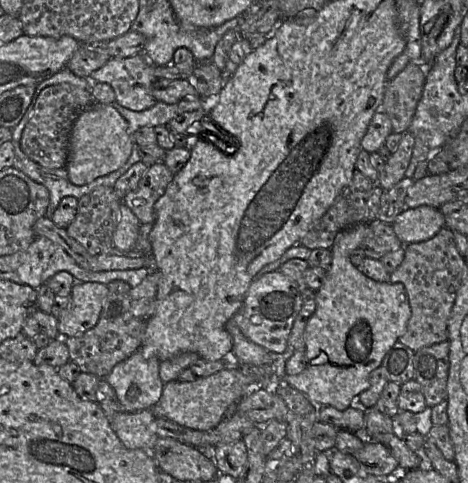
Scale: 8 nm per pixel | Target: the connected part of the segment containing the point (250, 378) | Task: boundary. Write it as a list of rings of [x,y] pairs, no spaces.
[[[227,366],[213,375],[197,377],[193,382],[167,382],[158,405],[163,411],[163,418],[190,429],[204,431],[216,427],[223,420],[229,405],[238,403],[246,394],[258,389],[261,388],[257,387],[254,375],[244,374],[238,366]]]

